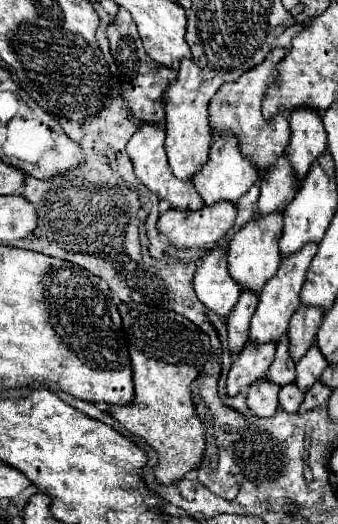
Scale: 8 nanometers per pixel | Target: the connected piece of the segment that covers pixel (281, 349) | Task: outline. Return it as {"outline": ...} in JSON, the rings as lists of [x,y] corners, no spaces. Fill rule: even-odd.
{"outline":[[[284,335],[280,341],[278,341],[278,347],[276,347],[276,357],[274,357],[274,363],[270,367],[270,373],[268,377],[272,379],[272,383],[276,385],[286,385],[286,383],[292,383],[296,379],[296,371],[294,371],[294,361],[288,353],[288,335]]]}

